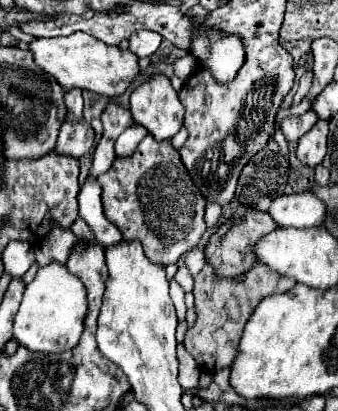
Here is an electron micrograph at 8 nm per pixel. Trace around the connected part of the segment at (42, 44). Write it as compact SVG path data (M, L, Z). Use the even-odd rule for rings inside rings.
M75 32L65 38L39 38L31 44L35 62L49 72L65 90L81 88L91 90L93 94L117 98L121 96L133 80L139 76L139 58L131 50L121 50L119 46L109 46L89 34Z

